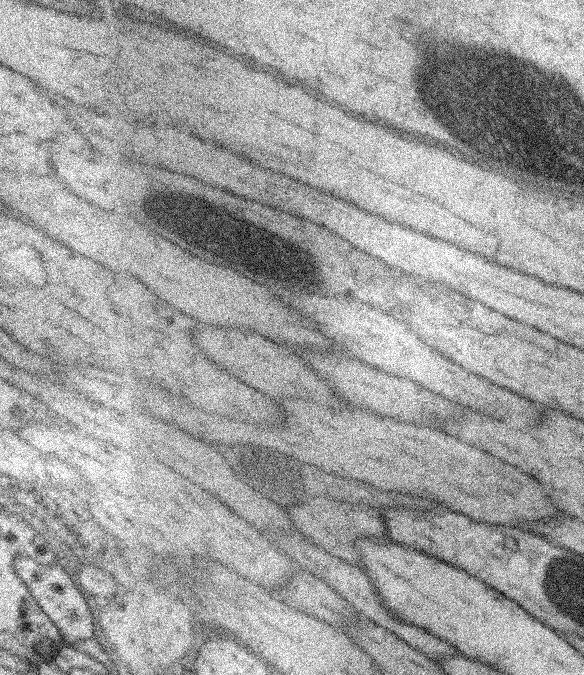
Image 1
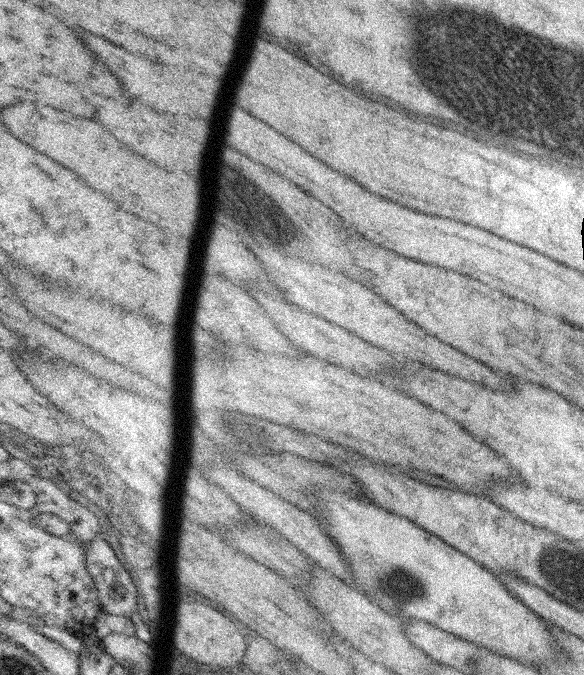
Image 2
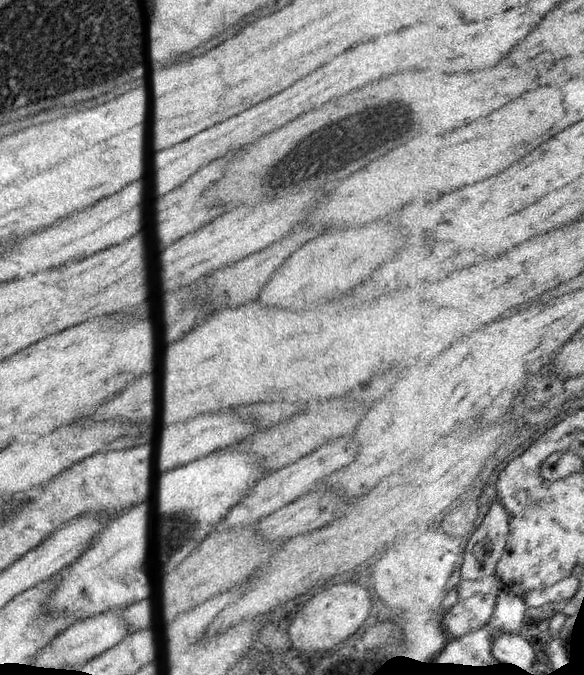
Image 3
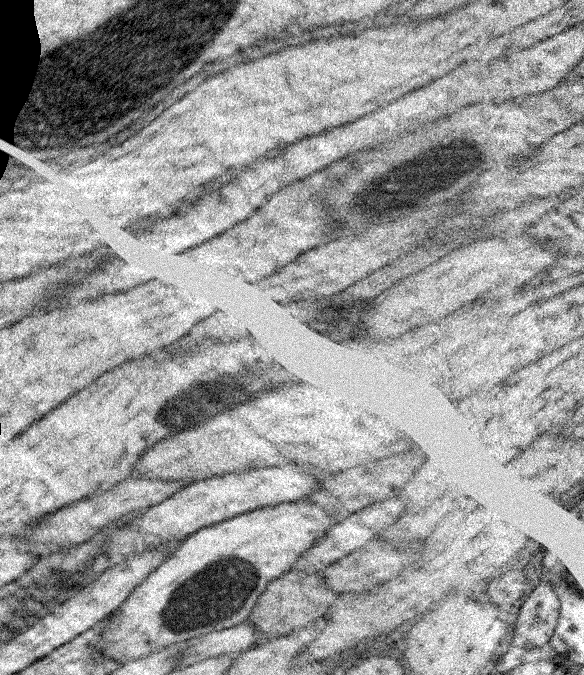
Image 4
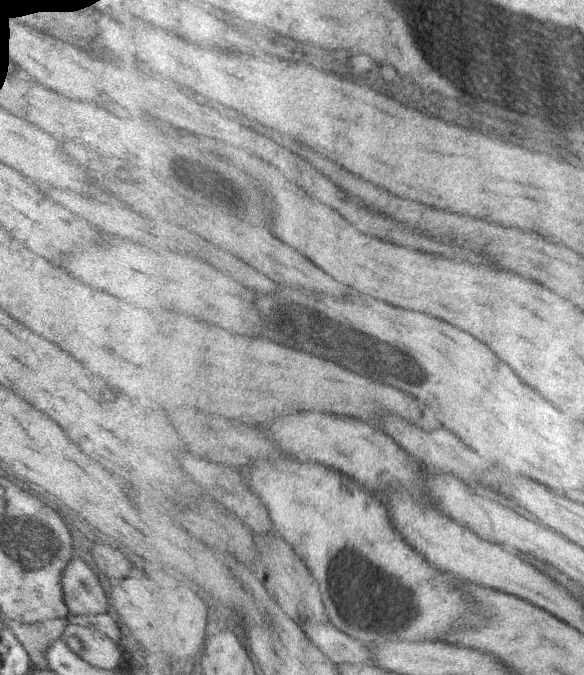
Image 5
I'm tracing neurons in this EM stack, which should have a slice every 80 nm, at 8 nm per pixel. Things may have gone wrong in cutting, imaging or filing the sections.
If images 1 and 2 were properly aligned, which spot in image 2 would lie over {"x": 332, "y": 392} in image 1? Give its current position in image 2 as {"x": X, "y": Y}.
{"x": 330, "y": 363}

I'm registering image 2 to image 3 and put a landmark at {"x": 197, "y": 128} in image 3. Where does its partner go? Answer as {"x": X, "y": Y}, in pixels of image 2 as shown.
{"x": 350, "y": 170}

